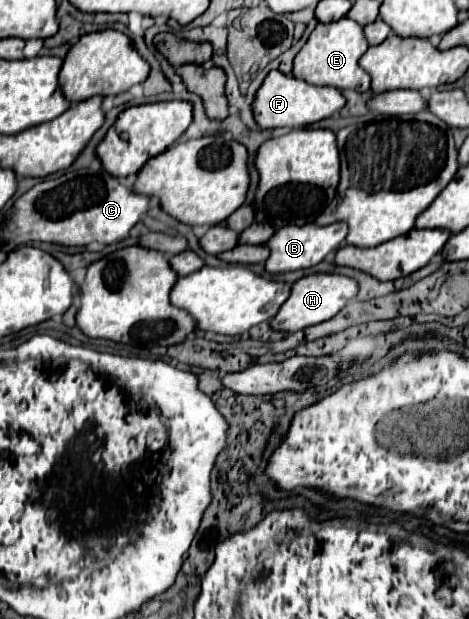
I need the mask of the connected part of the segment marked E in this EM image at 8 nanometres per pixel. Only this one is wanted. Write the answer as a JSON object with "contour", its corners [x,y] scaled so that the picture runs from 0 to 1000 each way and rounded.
{"contour":[[[733,27],[725,34],[708,34],[708,37],[678,37],[674,47],[665,50],[657,69],[631,89],[623,121],[631,128],[657,131],[665,137],[708,137],[716,144],[785,147],[789,121],[763,105],[768,92],[785,82],[785,76],[789,73],[780,66],[776,47],[742,27]]]}

